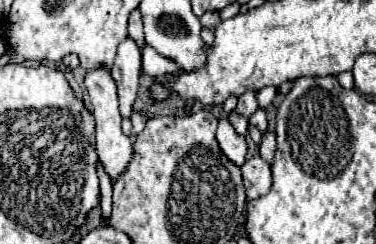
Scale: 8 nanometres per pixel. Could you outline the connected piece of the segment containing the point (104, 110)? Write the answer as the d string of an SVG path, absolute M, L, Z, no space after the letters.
M99 66L99 68L87 70L85 86L87 86L87 94L91 98L91 106L93 106L93 118L95 118L95 128L97 128L97 154L99 154L99 160L103 162L105 172L111 178L117 178L119 174L123 174L127 170L127 164L131 162L131 156L133 156L133 144L121 132L121 114L119 114L119 106L117 106L117 84L115 84L109 68Z

